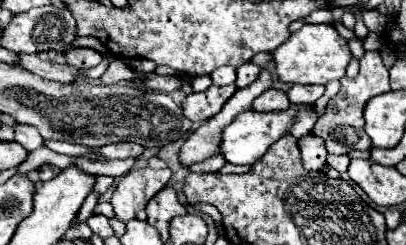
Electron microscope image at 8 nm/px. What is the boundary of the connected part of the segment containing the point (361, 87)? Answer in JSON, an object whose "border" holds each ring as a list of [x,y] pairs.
{"border":[[[366,52],[360,60],[360,74],[354,80],[342,78],[340,84],[342,84],[340,92],[328,102],[326,114],[318,118],[318,122],[312,128],[312,134],[320,136],[326,142],[326,148],[330,154],[348,154],[350,150],[368,150],[372,142],[364,132],[364,106],[368,104],[370,98],[390,90],[388,68],[382,64],[382,58],[378,52]]]}

